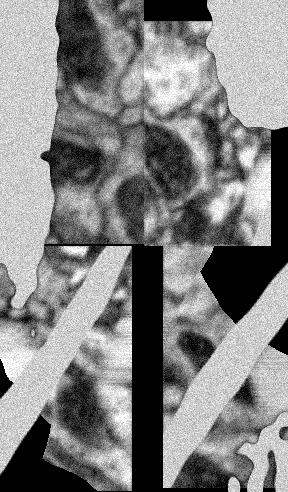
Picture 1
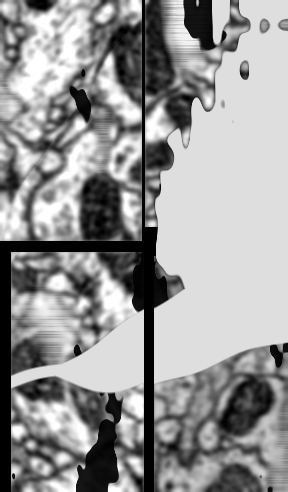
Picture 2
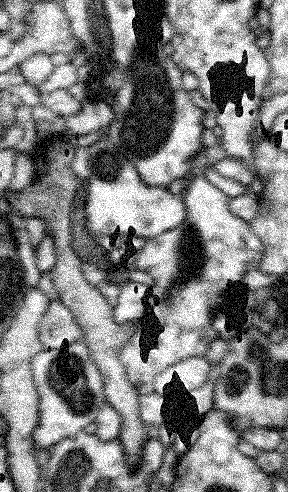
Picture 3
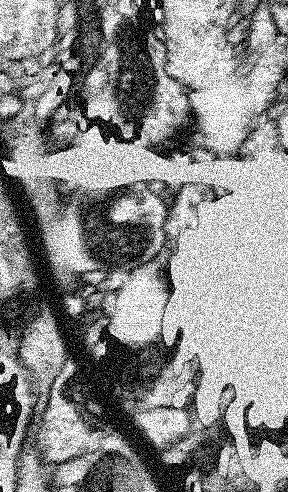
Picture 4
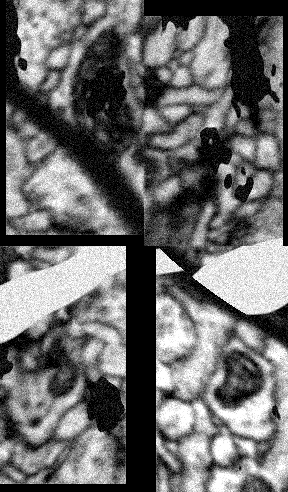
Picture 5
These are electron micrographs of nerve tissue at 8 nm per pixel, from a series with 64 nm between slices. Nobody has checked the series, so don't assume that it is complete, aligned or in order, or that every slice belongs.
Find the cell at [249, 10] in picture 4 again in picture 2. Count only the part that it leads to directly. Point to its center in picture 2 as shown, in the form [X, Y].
[7, 6]

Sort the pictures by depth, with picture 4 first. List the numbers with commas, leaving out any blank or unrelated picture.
4, 1, 2, 3, 5

